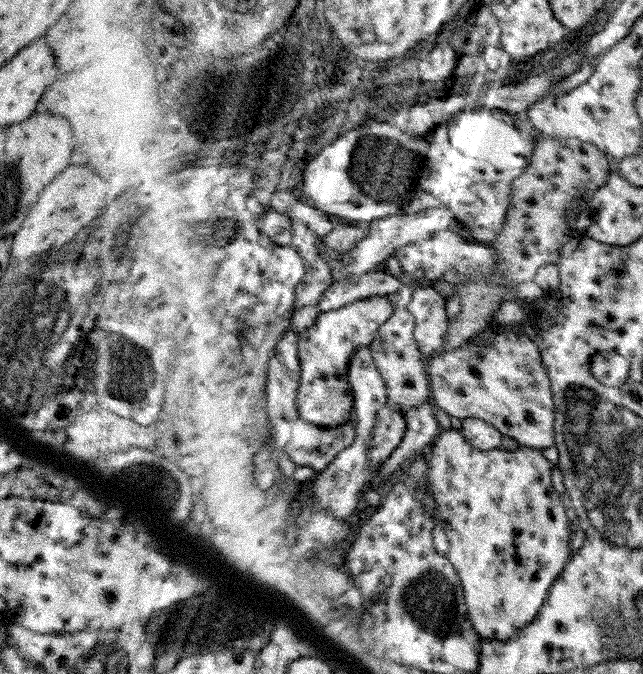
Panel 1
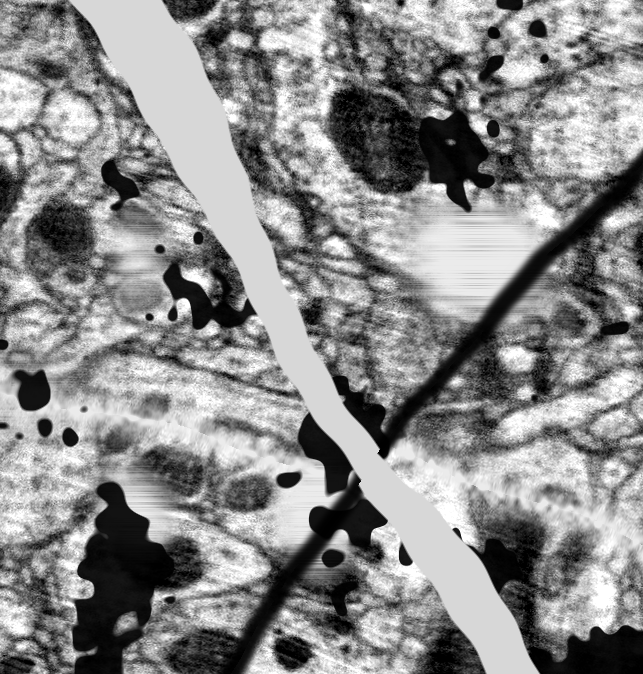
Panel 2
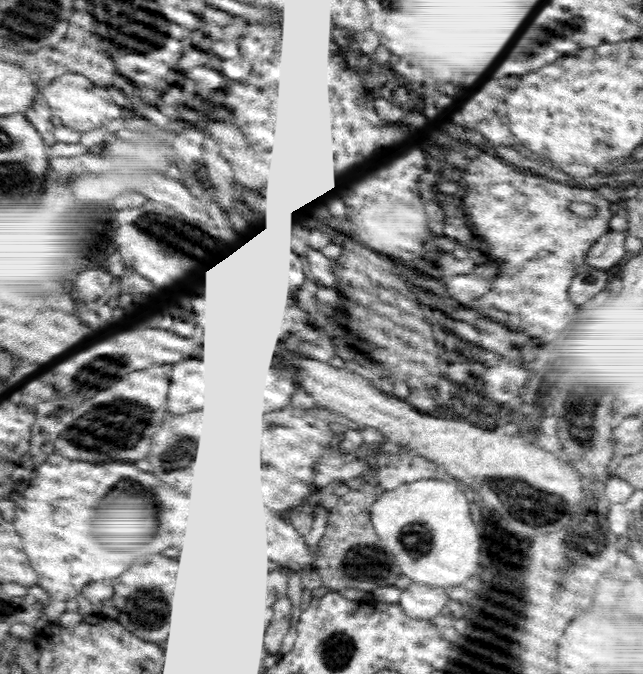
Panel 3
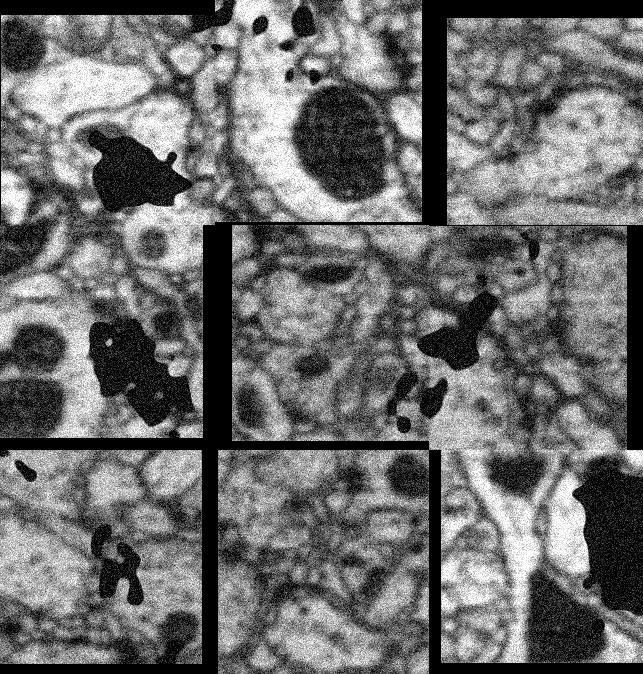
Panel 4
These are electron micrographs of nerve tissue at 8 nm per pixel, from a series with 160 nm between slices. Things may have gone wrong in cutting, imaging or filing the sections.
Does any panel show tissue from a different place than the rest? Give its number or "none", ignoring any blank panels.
1

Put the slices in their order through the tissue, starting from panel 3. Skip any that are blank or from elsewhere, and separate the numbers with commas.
3, 2, 4

